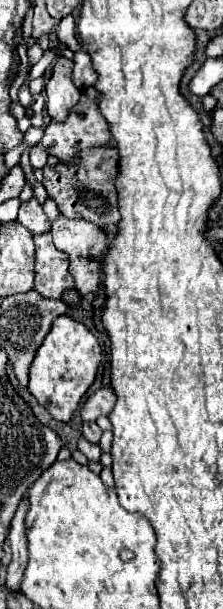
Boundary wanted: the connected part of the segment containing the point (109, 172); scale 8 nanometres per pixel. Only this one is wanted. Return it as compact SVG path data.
M114 146L104 148L92 148L84 150L78 164L66 166L58 162L54 168L46 166L44 172L44 188L48 196L58 204L58 210L66 218L82 218L86 222L98 224L110 238L116 238L118 224L120 224L120 212L118 212L118 192L116 192L116 176L118 176L118 162L120 154Z

